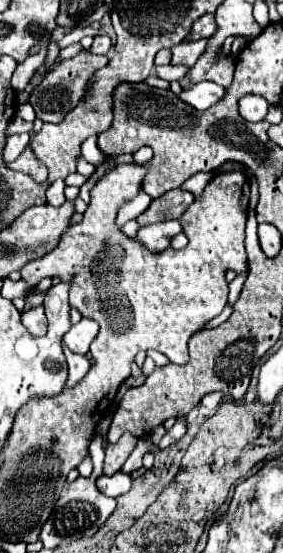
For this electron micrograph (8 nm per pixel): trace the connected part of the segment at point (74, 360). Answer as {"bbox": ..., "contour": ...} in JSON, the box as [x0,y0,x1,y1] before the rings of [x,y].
{"bbox":[63,345,91,389],"contour":[[[63,345],[63,353],[65,353],[67,365],[69,365],[69,379],[67,379],[67,383],[65,383],[65,389],[71,389],[73,385],[77,385],[77,383],[87,375],[91,363],[89,363],[87,357],[73,353],[67,345]]]}

